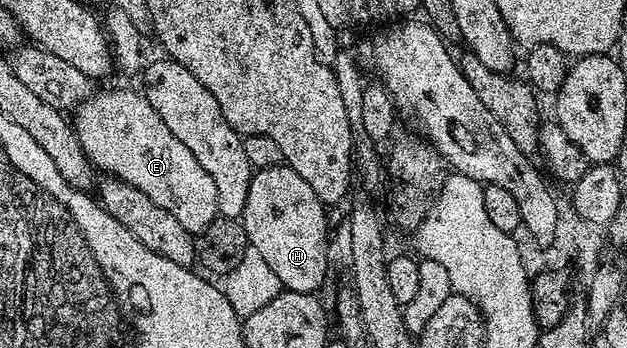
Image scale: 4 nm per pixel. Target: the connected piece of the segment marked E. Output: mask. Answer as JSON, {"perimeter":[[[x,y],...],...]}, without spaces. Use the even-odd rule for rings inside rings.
{"perimeter":[[[101,90],[76,107],[71,125],[89,161],[98,171],[122,178],[139,188],[147,200],[167,208],[183,228],[194,236],[202,234],[218,218],[215,184],[191,151],[163,124],[144,93],[133,90]]]}

